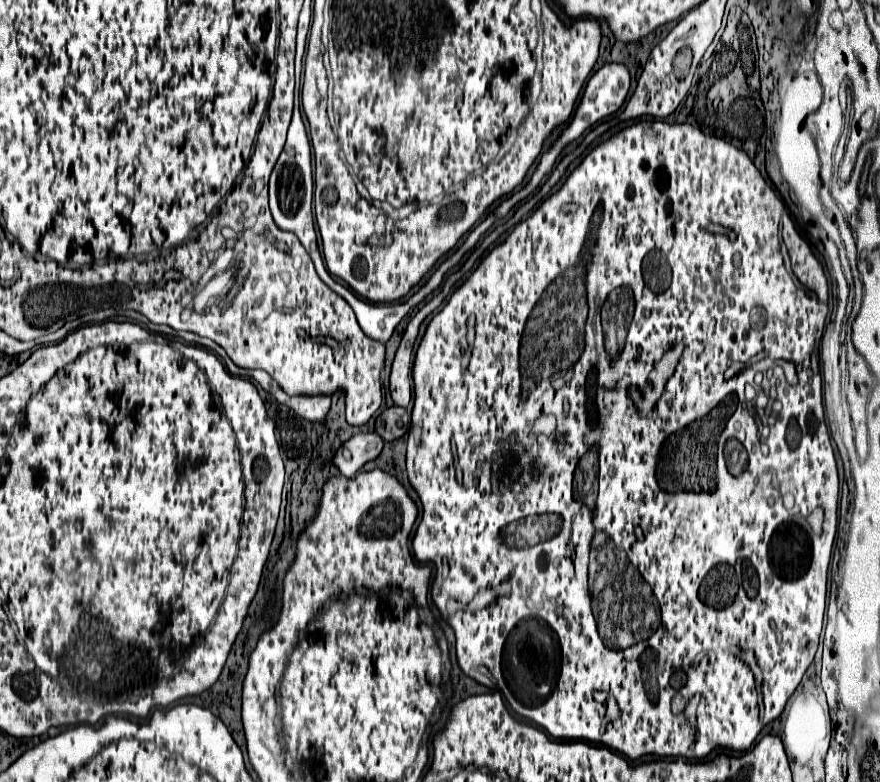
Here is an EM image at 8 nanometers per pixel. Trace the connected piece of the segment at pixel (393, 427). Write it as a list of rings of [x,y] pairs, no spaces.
[[[405,407],[385,409],[375,421],[375,431],[385,441],[395,441],[395,439],[403,437],[409,431],[409,413],[407,413],[407,409]]]

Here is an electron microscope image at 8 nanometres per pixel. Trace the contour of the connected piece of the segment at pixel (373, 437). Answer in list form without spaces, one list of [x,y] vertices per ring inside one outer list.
[[[357,433],[337,451],[335,465],[341,475],[353,477],[367,461],[373,461],[381,453],[383,443],[385,441],[377,433]]]

